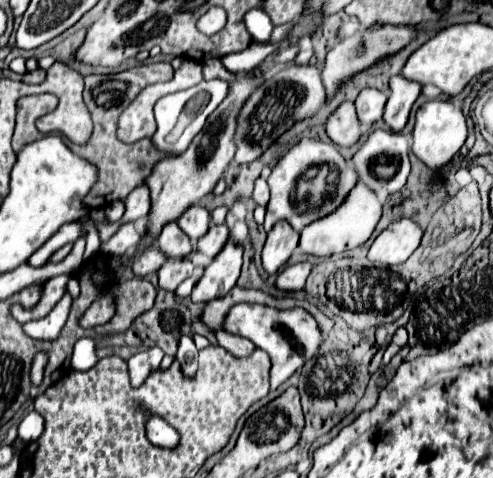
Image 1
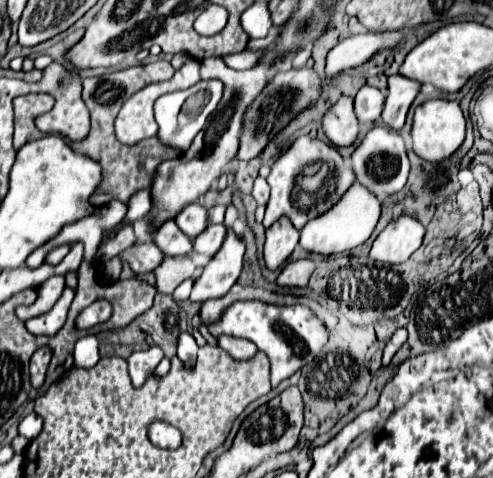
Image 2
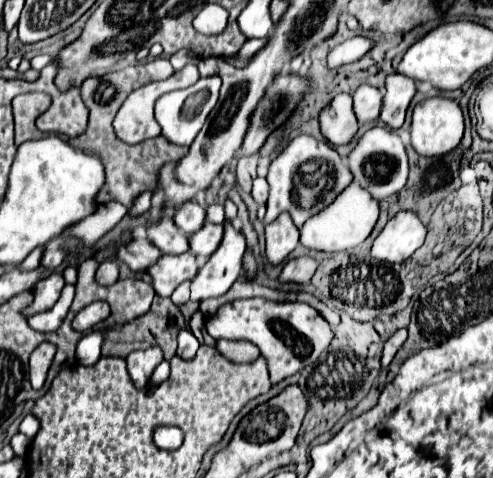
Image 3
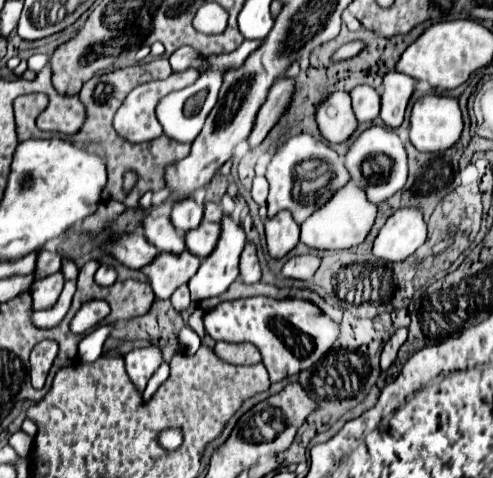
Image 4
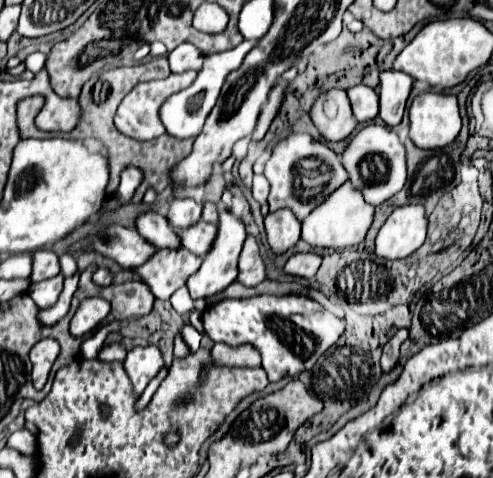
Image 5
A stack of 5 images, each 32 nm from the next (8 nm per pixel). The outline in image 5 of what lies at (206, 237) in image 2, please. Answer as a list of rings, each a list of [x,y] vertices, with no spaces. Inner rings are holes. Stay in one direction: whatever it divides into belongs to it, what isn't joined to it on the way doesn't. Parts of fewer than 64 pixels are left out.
[[[200,220],[192,228],[184,228],[178,232],[180,244],[182,244],[182,248],[188,248],[190,252],[194,252],[198,256],[204,256],[210,250],[212,240],[216,238],[216,230],[218,230],[216,224]]]

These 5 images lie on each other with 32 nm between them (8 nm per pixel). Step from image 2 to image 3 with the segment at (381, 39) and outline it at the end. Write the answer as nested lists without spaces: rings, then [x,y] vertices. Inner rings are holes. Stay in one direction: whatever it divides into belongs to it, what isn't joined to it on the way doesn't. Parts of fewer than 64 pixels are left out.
[[[362,36],[350,38],[350,40],[342,42],[340,46],[336,46],[336,48],[330,52],[330,56],[328,56],[328,66],[330,66],[330,68],[336,68],[336,66],[340,66],[340,64],[356,62],[356,60],[360,60],[370,48],[372,48],[372,40],[362,38]]]

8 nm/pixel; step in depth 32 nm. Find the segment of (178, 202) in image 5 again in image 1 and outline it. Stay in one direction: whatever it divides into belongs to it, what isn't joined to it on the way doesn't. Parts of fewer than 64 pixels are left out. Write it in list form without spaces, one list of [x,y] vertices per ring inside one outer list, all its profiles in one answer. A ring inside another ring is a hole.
[[[194,204],[192,208],[188,208],[180,220],[176,220],[176,224],[182,228],[184,234],[188,234],[188,238],[192,242],[196,242],[200,236],[204,236],[204,232],[208,232],[208,226],[210,226],[210,212],[200,206],[200,204]]]

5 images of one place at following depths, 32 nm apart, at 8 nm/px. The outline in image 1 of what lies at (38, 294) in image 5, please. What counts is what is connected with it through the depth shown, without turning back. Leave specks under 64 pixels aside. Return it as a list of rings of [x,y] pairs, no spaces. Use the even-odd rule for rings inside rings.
[[[62,274],[62,276],[54,276],[50,280],[46,280],[42,284],[42,296],[40,296],[40,302],[36,306],[32,306],[30,310],[26,308],[20,308],[18,310],[18,320],[20,324],[24,322],[30,322],[30,320],[38,320],[38,318],[44,318],[54,306],[56,302],[62,298],[62,294],[66,292],[66,282],[68,282],[68,276]]]

